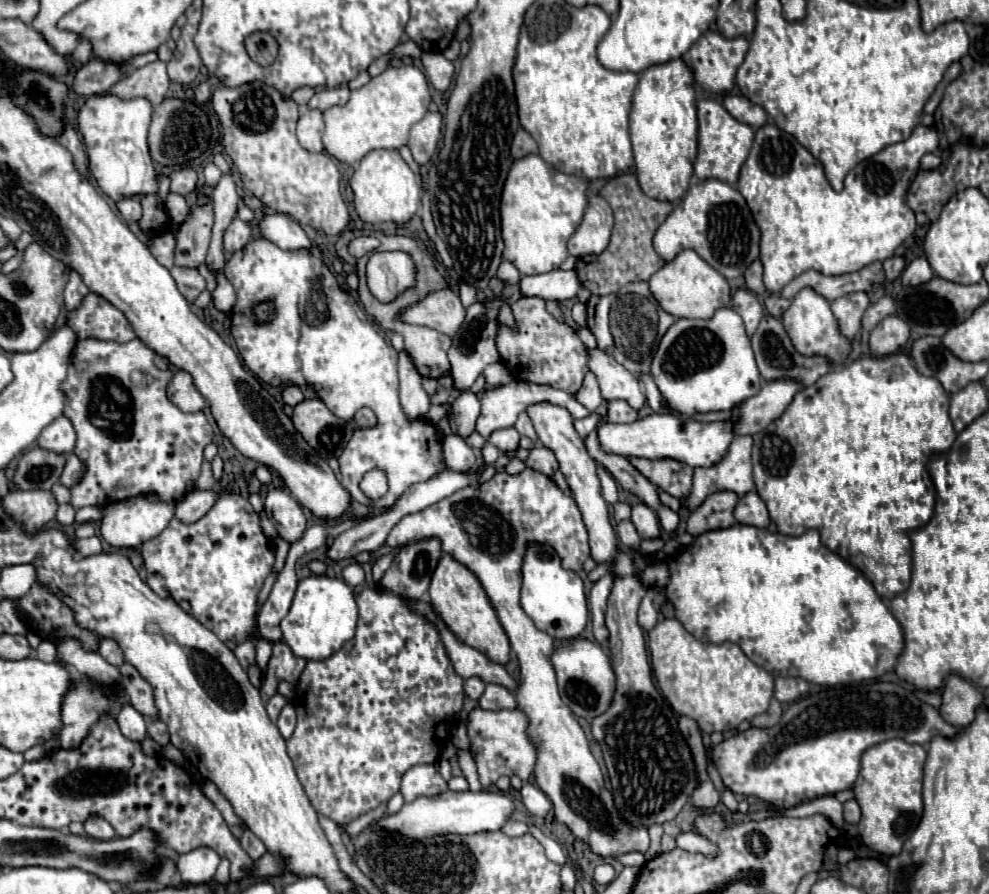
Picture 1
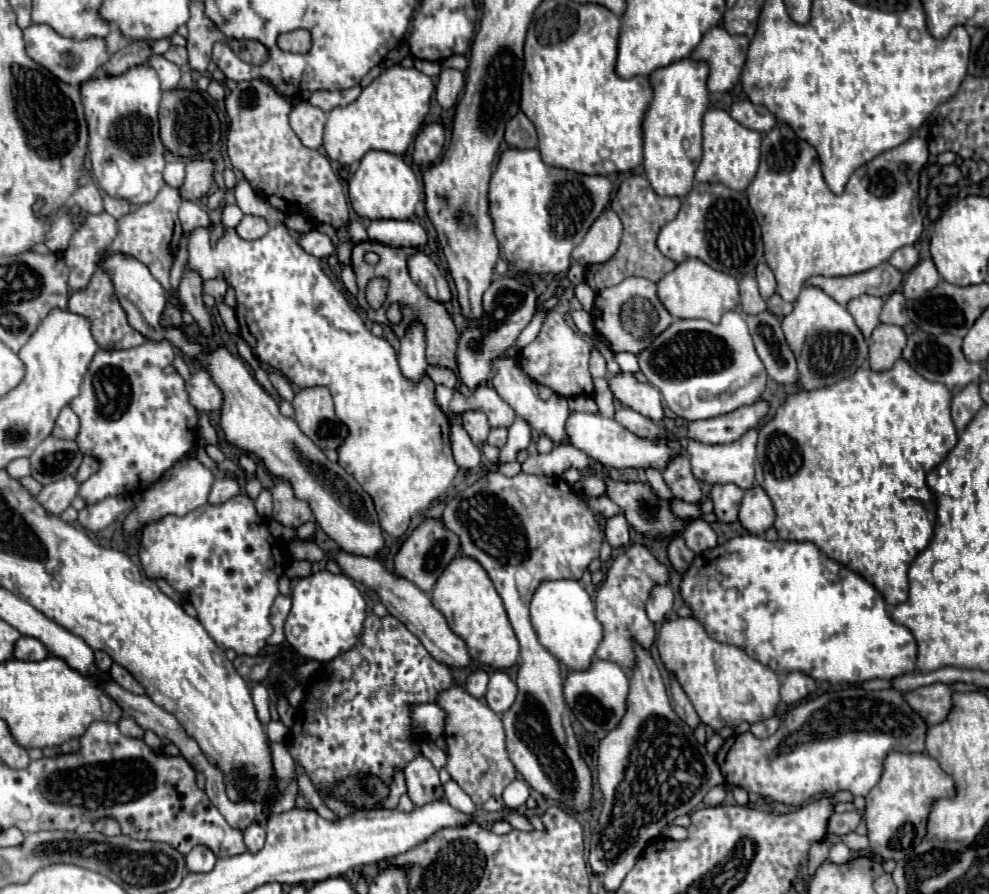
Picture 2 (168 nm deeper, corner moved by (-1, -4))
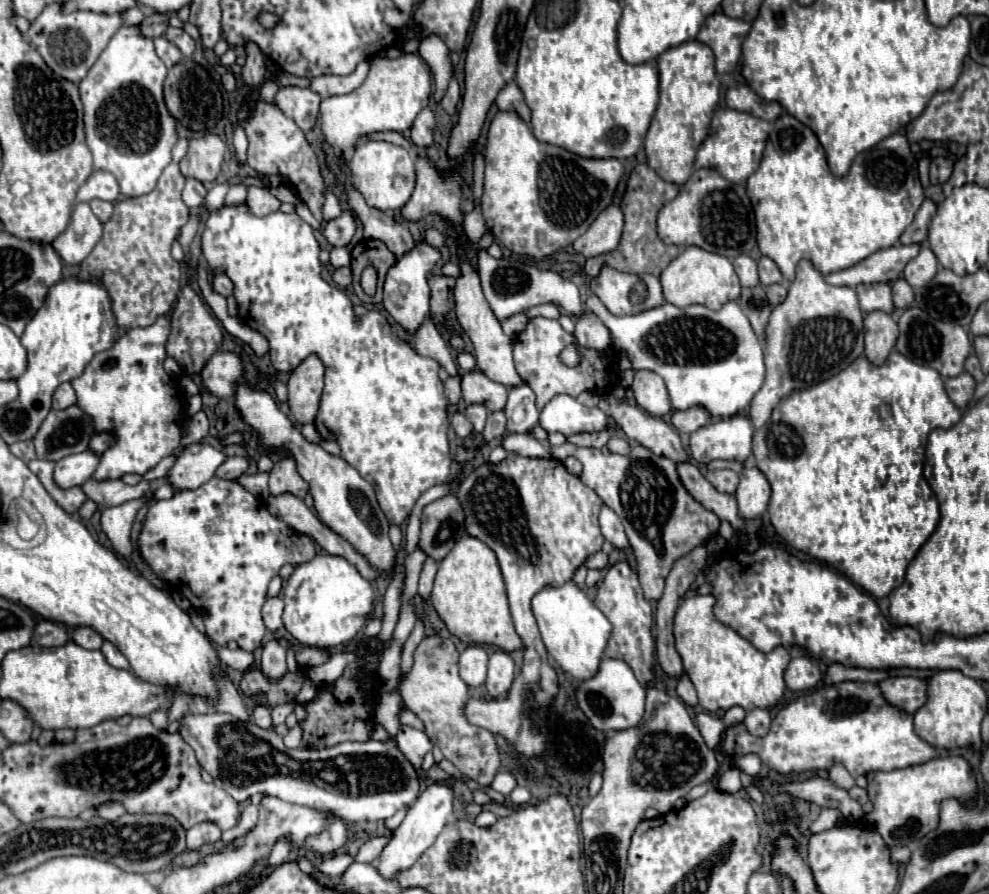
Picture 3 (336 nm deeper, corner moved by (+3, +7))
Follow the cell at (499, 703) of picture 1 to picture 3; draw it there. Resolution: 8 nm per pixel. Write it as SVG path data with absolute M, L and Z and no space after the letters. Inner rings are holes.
M494 651L488 661L486 691L492 697L502 697L508 693L514 679L514 661L506 651Z

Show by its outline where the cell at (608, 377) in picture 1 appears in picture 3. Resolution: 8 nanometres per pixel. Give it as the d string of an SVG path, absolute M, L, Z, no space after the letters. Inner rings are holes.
M636 371L632 393L636 403L652 413L652 415L666 415L670 413L670 399L664 385L664 379L652 371Z

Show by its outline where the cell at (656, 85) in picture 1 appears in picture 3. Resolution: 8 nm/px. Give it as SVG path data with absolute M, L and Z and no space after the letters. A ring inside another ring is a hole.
M688 41L662 53L656 61L660 75L660 101L644 139L648 165L664 179L684 185L692 173L694 155L708 135L708 121L718 103L718 79L712 49L700 41Z

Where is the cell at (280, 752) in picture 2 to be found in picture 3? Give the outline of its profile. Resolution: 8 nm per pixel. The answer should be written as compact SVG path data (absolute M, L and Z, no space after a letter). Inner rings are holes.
M222 679L220 681L220 701L218 701L218 705L214 709L220 711L220 713L230 713L236 719L246 721L246 723L252 721L250 711L246 709L242 695L238 693L238 689L228 679Z

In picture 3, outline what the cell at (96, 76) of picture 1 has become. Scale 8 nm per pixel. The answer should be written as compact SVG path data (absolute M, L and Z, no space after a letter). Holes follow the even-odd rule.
M152 13L148 15L142 23L140 23L140 35L148 37L148 39L156 39L156 37L162 37L164 31L166 31L166 15L158 15L158 13Z

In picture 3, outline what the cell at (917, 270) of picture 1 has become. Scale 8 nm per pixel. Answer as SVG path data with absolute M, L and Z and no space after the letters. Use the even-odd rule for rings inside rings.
M922 247L920 253L906 265L904 269L904 279L912 285L912 287L920 287L926 285L938 271L938 261L936 255L932 253L930 247Z

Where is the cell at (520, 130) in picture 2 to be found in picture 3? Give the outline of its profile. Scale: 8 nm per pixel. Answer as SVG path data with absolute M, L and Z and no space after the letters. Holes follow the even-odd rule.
M514 81L508 83L500 91L500 95L496 97L496 107L498 107L498 111L514 111L524 123L530 125L530 109L528 109L528 105L526 105L526 101Z

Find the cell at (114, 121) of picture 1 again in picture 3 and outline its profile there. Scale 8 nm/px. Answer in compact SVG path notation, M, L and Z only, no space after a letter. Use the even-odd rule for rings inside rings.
M120 27L78 85L94 169L112 173L126 197L150 193L162 169L172 161L170 151L178 135L176 121L172 121L162 97L166 71L154 51L152 39L140 37L138 27Z

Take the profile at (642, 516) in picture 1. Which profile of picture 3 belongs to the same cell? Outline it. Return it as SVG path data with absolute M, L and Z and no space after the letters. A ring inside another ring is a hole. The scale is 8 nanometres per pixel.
M624 561L608 567L604 579L598 585L594 603L612 623L612 635L608 639L604 655L626 661L630 669L634 671L634 675L638 677L638 681L646 685L652 679L652 661L654 661L652 623L654 623L654 617L652 617L652 605L642 595L638 573Z

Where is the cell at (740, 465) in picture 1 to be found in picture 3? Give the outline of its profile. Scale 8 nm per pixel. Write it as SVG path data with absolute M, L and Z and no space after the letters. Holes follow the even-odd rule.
M746 415L720 419L690 435L690 453L698 465L712 459L744 463L752 454L754 425Z

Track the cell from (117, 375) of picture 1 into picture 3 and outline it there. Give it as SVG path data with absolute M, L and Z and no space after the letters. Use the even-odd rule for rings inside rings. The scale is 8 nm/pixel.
M166 317L150 327L130 329L114 341L112 349L96 353L82 377L72 381L78 397L76 405L92 417L94 431L116 435L116 443L102 453L92 479L108 481L128 473L144 475L180 445L180 391L162 367L168 337L170 321Z

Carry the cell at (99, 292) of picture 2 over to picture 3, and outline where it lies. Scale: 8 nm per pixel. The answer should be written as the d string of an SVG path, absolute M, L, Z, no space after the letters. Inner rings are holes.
M170 163L160 179L154 191L142 195L142 197L130 197L124 201L114 203L114 213L112 217L104 223L104 235L102 239L96 243L96 247L92 249L92 253L80 263L80 273L78 279L80 281L98 281L110 295L112 301L112 313L116 319L116 325L122 331L134 329L134 327L148 327L152 325L158 317L164 317L170 313L178 289L180 289L180 279L182 279L182 271L180 271L180 263L172 259L170 249L172 243L176 241L180 227L188 221L190 217L190 209L184 205L180 193L184 189L184 181L186 177L180 173L178 163Z

